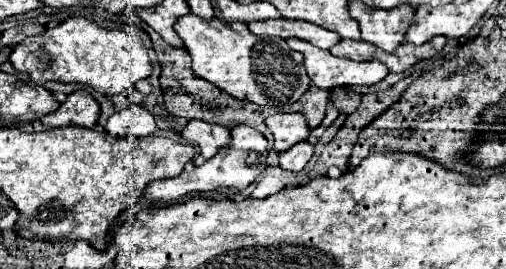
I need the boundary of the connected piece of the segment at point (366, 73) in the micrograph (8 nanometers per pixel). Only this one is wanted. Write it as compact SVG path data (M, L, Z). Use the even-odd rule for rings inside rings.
M286 39L288 47L304 55L304 65L312 83L320 89L332 87L356 87L356 85L374 85L382 81L390 71L380 61L348 61L332 55L326 49L314 47L308 41Z

